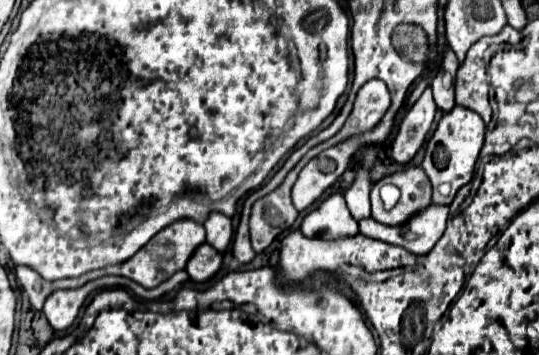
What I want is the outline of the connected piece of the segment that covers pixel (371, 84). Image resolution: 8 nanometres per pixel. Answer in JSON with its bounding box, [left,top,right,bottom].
[305,80,391,158]

